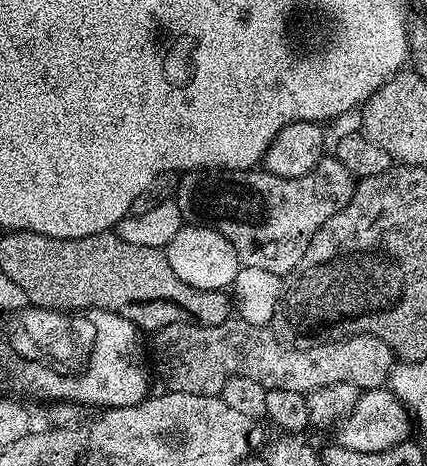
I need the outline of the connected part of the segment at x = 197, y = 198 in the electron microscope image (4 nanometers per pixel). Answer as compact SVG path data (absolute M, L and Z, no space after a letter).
M327 155L327 156L324 156L323 160L321 160L317 163L317 167L313 167L313 171L309 171L309 175L301 175L297 179L281 179L277 175L273 175L272 173L268 173L266 171L260 171L258 168L253 168L253 169L220 169L218 171L213 170L213 169L205 169L205 170L199 171L196 173L188 171L179 177L179 186L177 186L175 189L175 196L173 199L177 203L177 207L181 211L181 215L183 216L184 222L195 223L195 222L200 221L200 222L202 222L202 224L210 225L212 229L216 229L216 231L218 231L221 235L225 235L225 239L229 239L229 243L233 243L233 251L237 251L237 255L239 256L239 263L240 263L240 266L242 266L242 268L244 268L244 269L260 269L261 271L273 271L274 273L278 273L280 275L286 275L286 274L291 273L293 271L293 267L297 267L297 263L301 259L301 255L305 251L305 247L309 247L309 243L313 239L313 235L315 234L315 232L318 231L318 229L320 229L320 227L322 227L323 224L326 223L330 217L332 217L333 215L337 215L337 211L341 211L341 207L345 207L345 203L349 203L349 199L353 195L353 191L355 190L356 184L357 184L356 178L352 177L349 170L347 168L345 168L345 166L343 166L341 164L341 162L339 162L339 160L337 160L336 157L334 157L333 155Z

